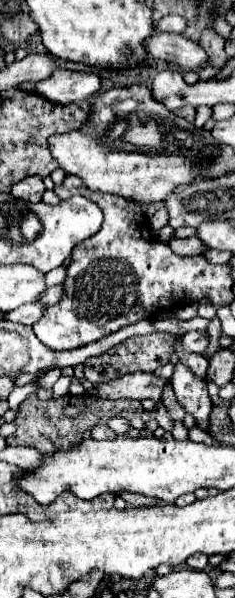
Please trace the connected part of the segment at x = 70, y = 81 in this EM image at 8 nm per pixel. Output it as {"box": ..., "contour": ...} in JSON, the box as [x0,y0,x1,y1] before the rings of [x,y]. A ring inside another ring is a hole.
{"box":[36,69,100,103],"contour":[[[54,69],[48,79],[36,83],[36,93],[52,103],[72,103],[80,99],[88,99],[100,89],[100,77],[90,71],[68,71],[68,69]]]}

